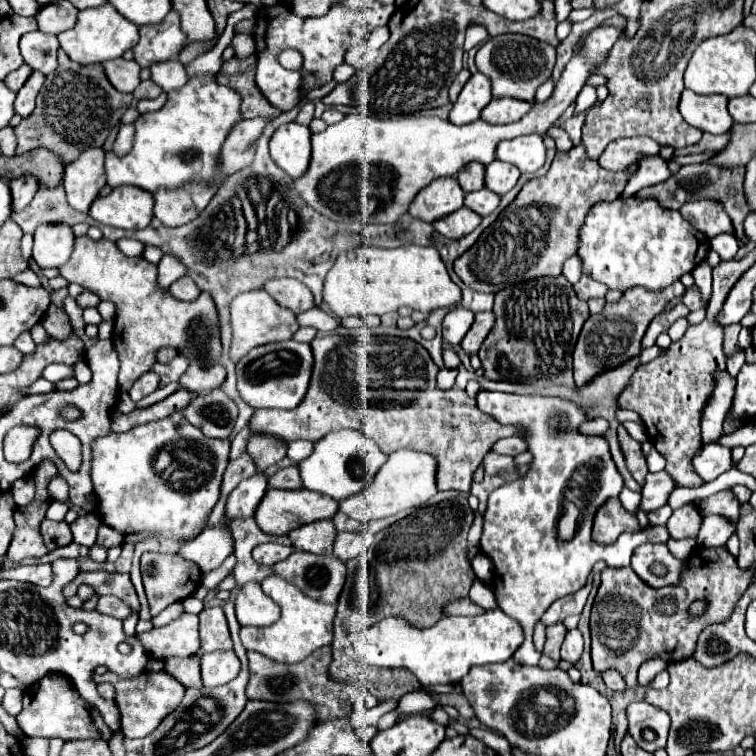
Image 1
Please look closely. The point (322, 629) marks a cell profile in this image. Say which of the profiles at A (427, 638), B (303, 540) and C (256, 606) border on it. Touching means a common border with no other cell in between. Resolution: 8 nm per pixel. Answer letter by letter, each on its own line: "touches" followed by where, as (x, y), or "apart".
A: apart
B: apart
C: touches (273, 602)

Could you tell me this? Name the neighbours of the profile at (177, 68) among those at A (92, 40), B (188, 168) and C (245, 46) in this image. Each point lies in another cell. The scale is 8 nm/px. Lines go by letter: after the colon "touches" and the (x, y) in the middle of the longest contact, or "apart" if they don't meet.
A: apart
B: touches (184, 84)
C: apart

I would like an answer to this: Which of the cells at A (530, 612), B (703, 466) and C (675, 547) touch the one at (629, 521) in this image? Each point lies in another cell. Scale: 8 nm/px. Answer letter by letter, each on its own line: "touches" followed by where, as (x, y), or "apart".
A: touches (618, 536)
B: apart
C: apart

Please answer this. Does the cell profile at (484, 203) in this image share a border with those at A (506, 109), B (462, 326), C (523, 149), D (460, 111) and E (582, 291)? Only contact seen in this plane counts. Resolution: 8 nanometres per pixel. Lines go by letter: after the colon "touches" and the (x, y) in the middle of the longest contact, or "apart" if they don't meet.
A: apart
B: apart
C: apart
D: apart
E: apart

